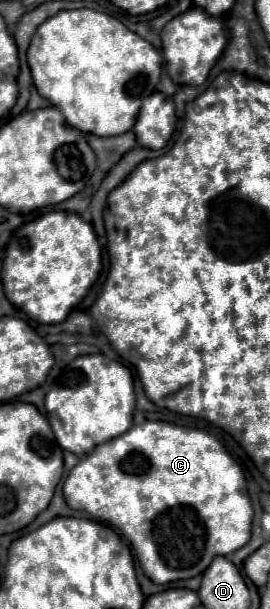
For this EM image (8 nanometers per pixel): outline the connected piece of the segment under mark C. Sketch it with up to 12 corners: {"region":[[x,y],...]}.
{"region":[[145,421],[63,485],[129,539],[153,583],[251,539],[235,459]]}

